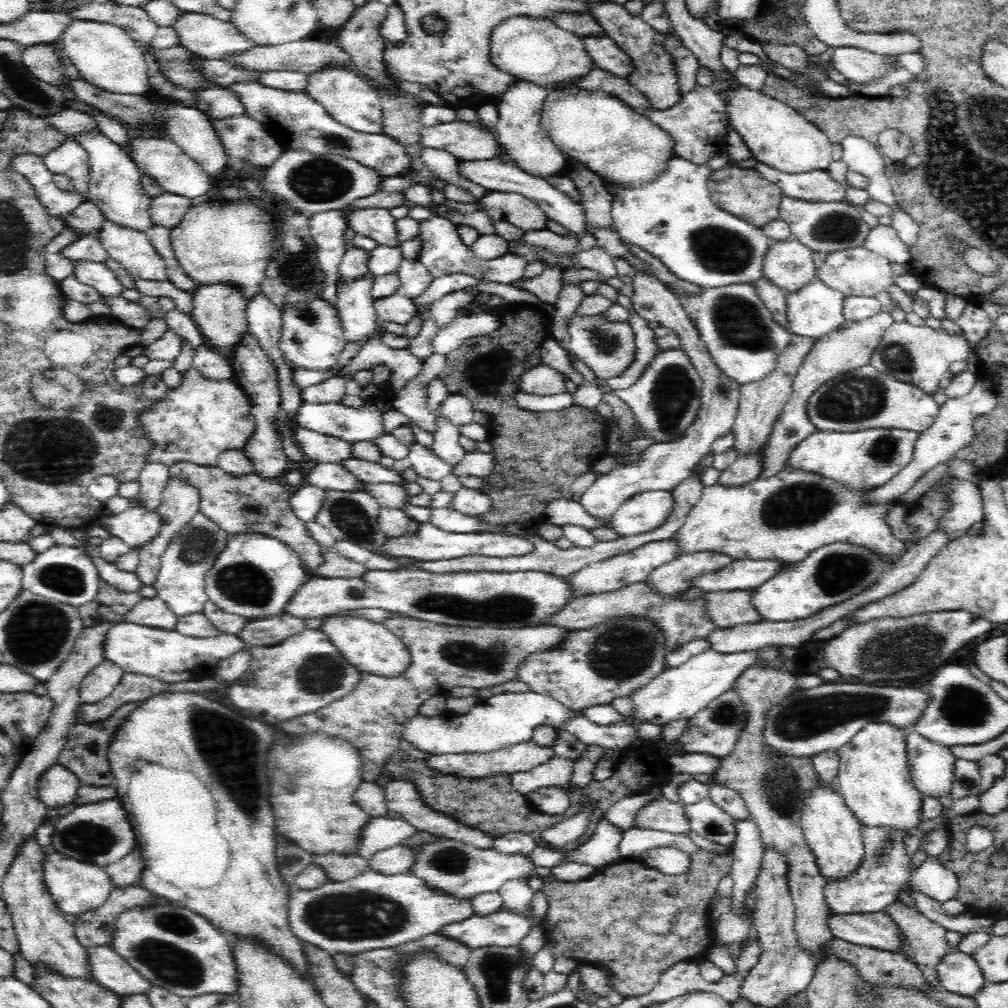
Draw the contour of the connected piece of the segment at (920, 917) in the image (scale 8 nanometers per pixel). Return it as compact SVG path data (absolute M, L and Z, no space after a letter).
M901 902L884 911L888 911L904 929L904 935L915 951L923 978L936 983L940 964L956 949L948 939L948 930L928 919L916 908L908 908Z

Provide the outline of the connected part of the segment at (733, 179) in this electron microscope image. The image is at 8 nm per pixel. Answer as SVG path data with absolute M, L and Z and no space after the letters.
M725 166L712 171L708 179L711 200L718 208L748 224L762 229L766 224L781 219L780 208L783 202L783 190L773 182L766 180L756 168L746 169L741 167Z

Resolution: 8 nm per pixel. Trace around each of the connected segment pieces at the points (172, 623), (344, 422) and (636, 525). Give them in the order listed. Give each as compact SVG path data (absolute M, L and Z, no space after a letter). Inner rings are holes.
M142 598L125 615L130 624L164 630L175 630L177 616L159 598Z
M368 402L361 408L305 403L296 416L296 422L297 426L350 443L369 441L384 433L382 410Z
M644 490L629 496L616 509L609 527L618 537L646 532L660 526L672 507L670 492Z

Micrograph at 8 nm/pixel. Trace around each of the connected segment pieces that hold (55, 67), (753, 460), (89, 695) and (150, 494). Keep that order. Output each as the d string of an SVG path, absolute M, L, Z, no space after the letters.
M38 44L25 47L21 56L22 64L26 70L42 82L58 85L63 81L59 60L53 54L51 45Z
M758 452L758 456L737 458L734 464L721 471L717 486L724 489L738 489L750 486L758 478L761 465L760 459L761 452Z
M104 660L86 676L80 688L80 701L98 704L108 699L124 681L126 671Z
M150 461L144 466L138 480L142 484L140 497L146 499L147 509L154 510L161 505L162 490L170 475L170 465L164 461Z

